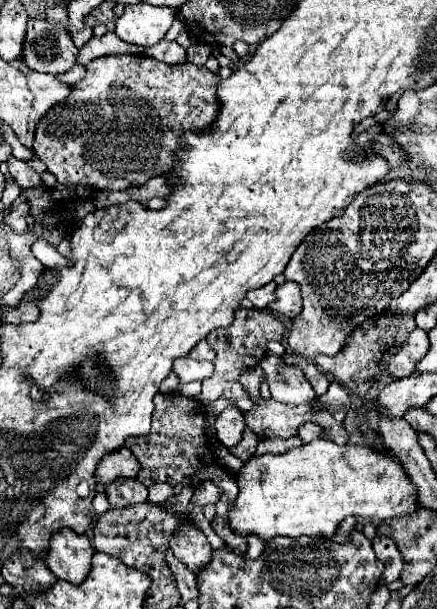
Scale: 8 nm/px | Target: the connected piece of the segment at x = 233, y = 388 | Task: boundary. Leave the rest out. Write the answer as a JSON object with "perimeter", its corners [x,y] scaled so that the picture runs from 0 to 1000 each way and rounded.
{"perimeter":[[[545,506],[540,522],[522,539],[499,539],[471,552],[481,571],[490,571],[490,578],[494,578],[494,588],[490,588],[490,614],[462,627],[458,654],[462,657],[522,654],[554,677],[568,677],[581,667],[581,660],[577,660],[572,647],[563,644],[563,637],[549,631],[549,614],[563,604],[586,601],[604,588],[609,565],[618,558],[645,558],[650,548],[654,548],[650,529],[636,525],[632,519],[622,519],[618,512],[600,516],[600,509],[586,509],[586,506]]]}

